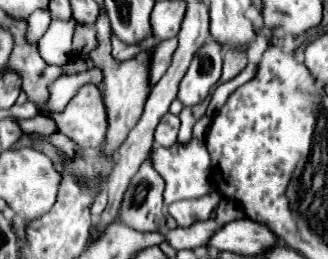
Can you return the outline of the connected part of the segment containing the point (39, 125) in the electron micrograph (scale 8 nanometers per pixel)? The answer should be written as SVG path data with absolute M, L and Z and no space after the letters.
M42 114L36 116L36 118L30 118L30 120L22 120L20 126L22 126L22 132L38 132L38 134L54 134L54 132L58 132L54 120L46 118Z

